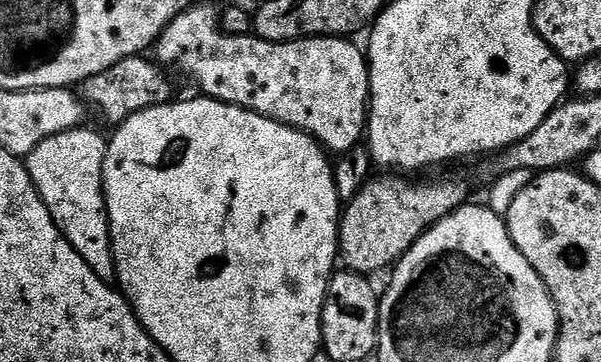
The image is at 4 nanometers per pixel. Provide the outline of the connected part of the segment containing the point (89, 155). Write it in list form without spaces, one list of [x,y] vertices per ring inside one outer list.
[[[89,126],[73,128],[52,138],[44,138],[44,142],[25,157],[24,163],[44,206],[48,206],[64,238],[68,238],[100,279],[110,282],[115,279],[114,241],[110,238],[110,219],[102,189],[102,163],[107,143],[105,135],[102,137],[93,132]]]

